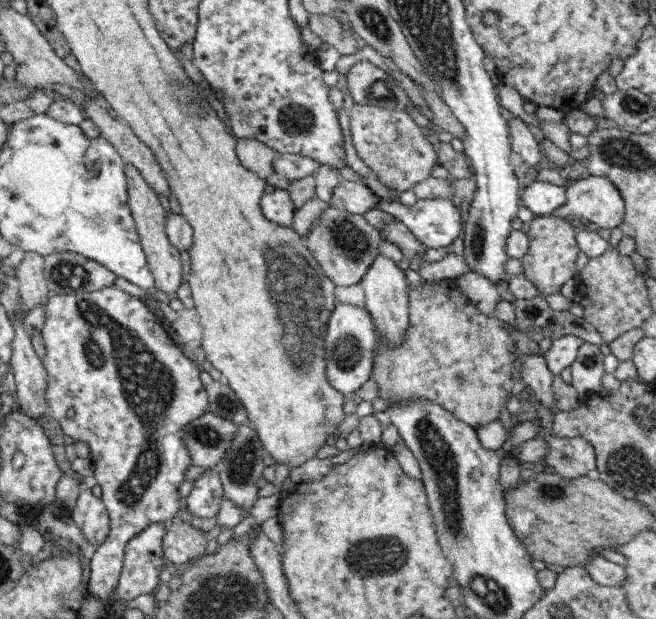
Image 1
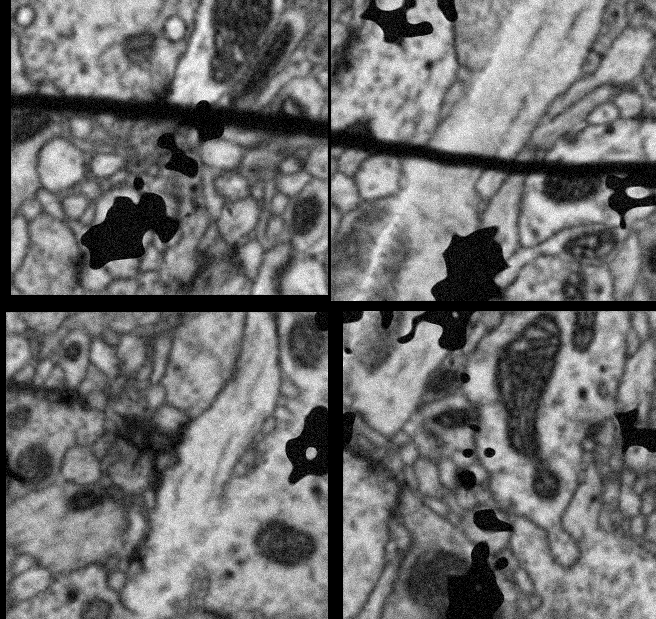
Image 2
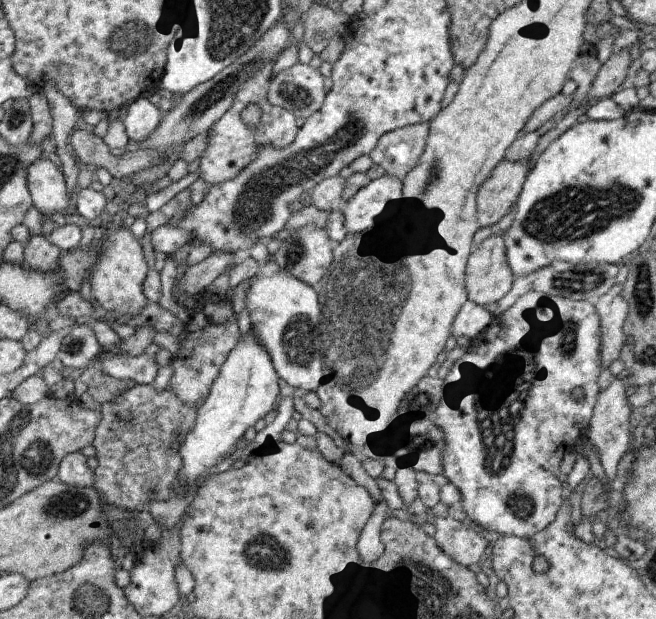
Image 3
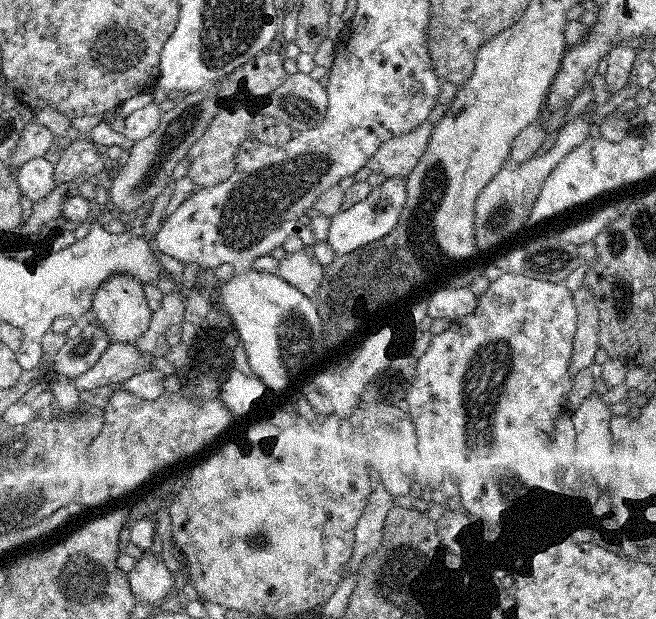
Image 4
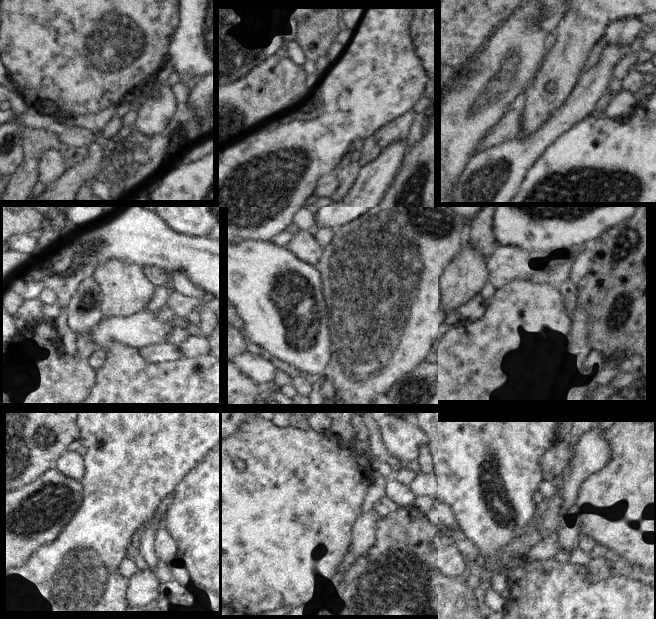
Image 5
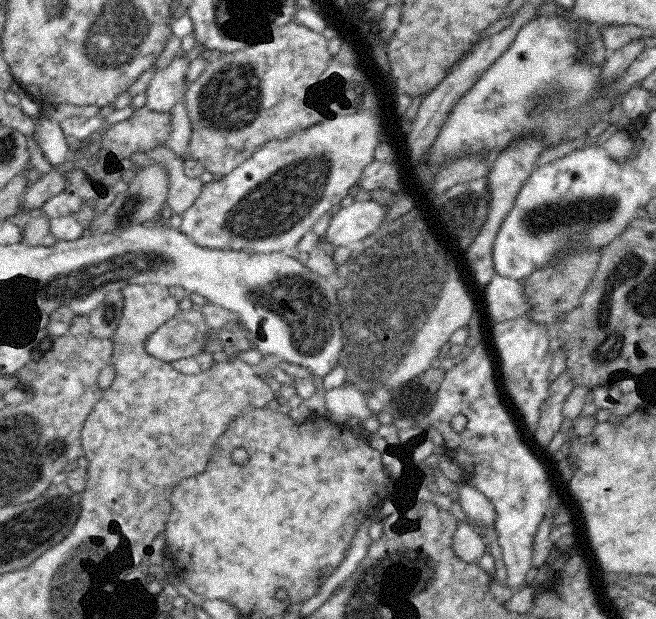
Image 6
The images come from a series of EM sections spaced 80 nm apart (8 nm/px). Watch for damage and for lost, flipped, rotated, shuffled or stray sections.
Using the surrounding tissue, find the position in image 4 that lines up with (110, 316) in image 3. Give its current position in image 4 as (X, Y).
(107, 327)

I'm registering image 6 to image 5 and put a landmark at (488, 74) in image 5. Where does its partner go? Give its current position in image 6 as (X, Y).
(473, 96)

